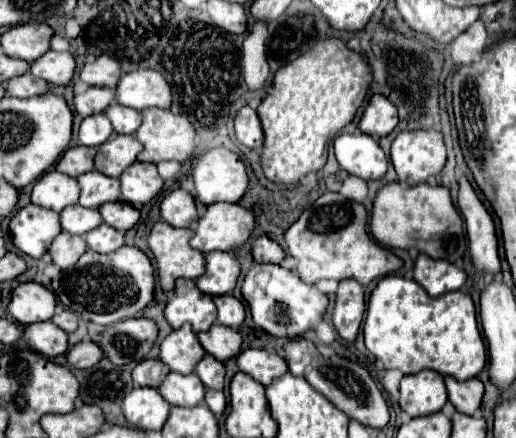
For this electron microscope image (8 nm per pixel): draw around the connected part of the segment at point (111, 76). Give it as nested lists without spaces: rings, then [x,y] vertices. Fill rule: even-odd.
[[[99,56],[93,62],[85,64],[81,70],[81,80],[89,86],[107,86],[115,88],[121,78],[121,66],[109,56]]]

